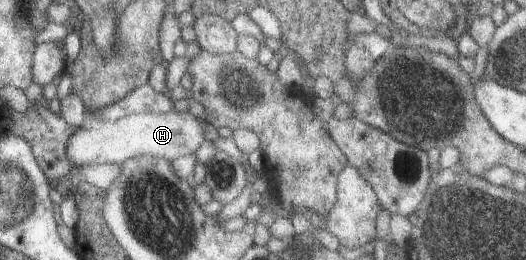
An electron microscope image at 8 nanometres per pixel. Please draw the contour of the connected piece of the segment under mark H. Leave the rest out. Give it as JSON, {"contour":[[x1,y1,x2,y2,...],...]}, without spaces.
{"contour":[[187,111,130,114,111,121,86,118,69,136,65,156,73,168,87,164,120,163,127,158,149,155,173,161,194,153,203,142,205,119,195,118]]}

